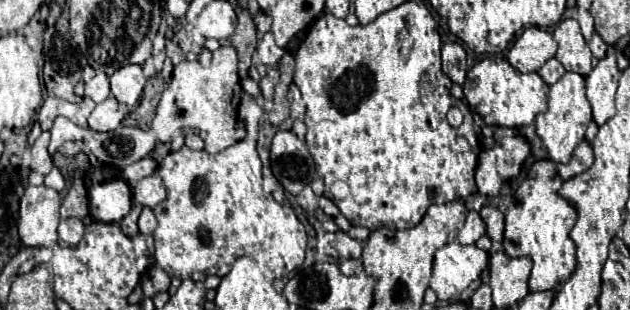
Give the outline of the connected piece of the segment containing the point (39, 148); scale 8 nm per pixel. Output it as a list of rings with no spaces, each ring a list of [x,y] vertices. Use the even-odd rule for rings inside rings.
[[[45,131],[45,133],[41,133],[41,137],[31,147],[31,169],[41,173],[41,175],[47,175],[53,169],[47,145],[49,145],[49,133]]]

